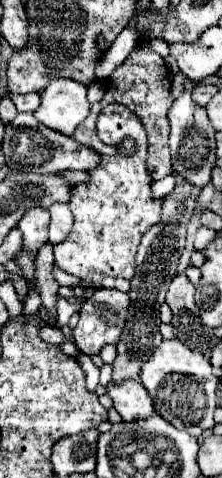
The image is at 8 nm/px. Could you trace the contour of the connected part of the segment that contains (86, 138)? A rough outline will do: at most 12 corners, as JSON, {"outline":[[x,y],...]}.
{"outline":[[94,104],[90,116],[76,128],[74,138],[94,150],[102,150],[96,136],[96,118],[104,104]]}

